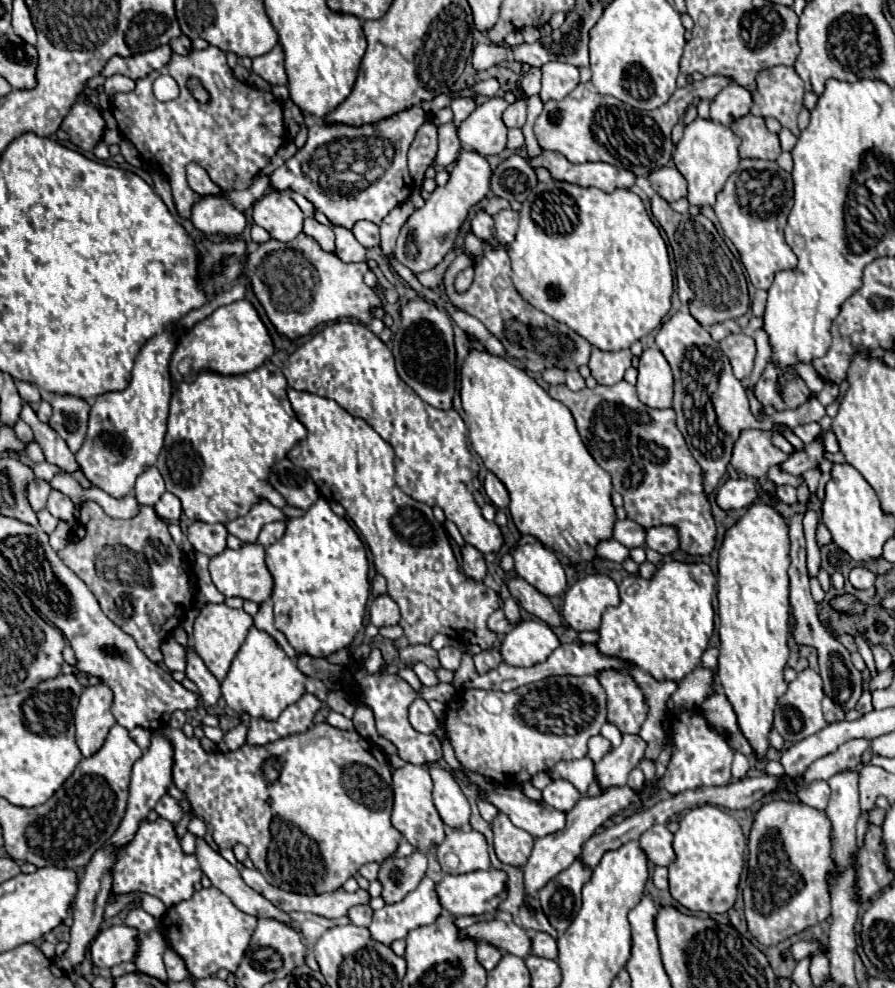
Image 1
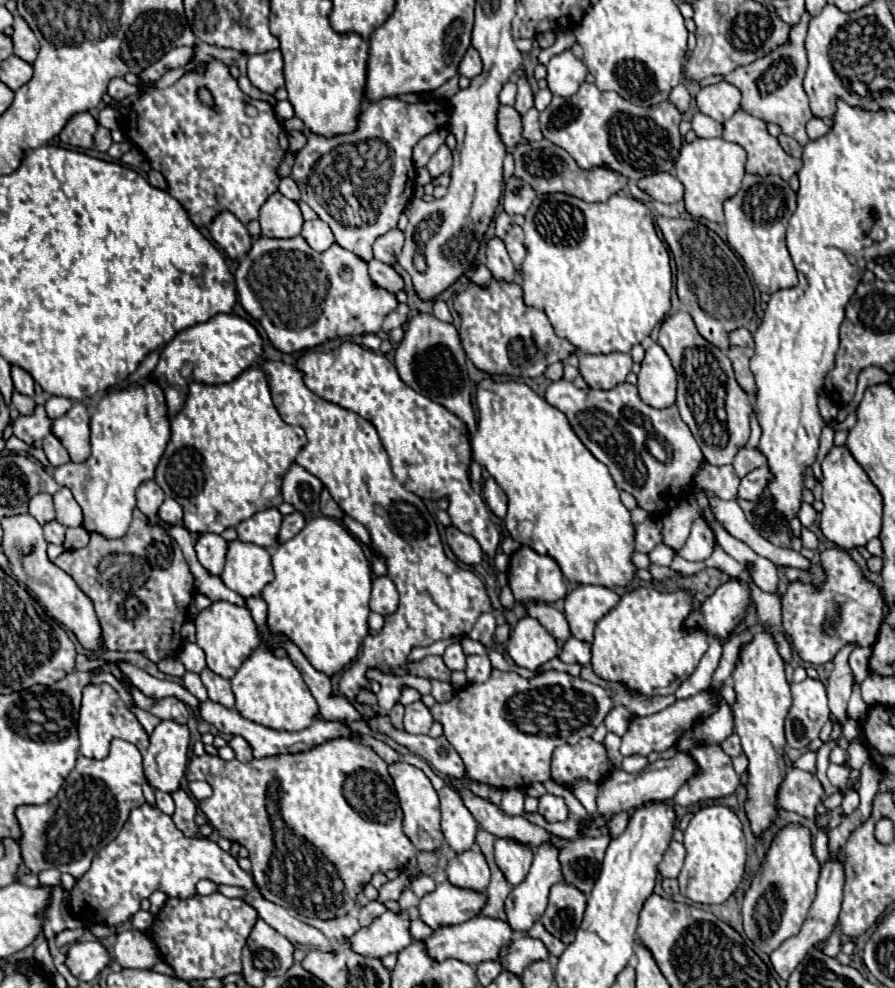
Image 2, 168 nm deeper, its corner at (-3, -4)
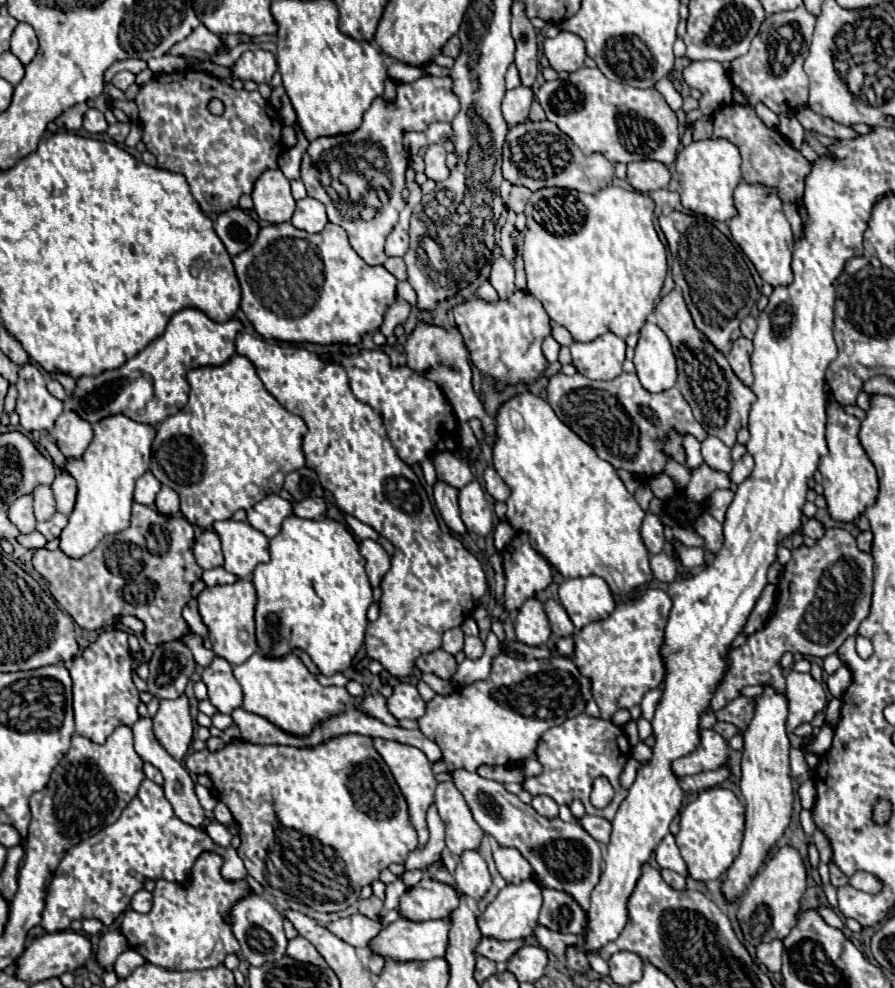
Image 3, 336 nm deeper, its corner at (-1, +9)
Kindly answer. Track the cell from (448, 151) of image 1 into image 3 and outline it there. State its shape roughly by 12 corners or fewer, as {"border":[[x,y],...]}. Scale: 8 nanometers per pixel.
{"border":[[430,145],[424,155],[426,177],[444,181],[446,149]]}

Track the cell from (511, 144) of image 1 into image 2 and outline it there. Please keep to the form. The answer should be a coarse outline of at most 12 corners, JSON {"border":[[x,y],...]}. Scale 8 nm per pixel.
{"border":[[530,108],[524,114],[522,136],[542,140],[538,110]]}

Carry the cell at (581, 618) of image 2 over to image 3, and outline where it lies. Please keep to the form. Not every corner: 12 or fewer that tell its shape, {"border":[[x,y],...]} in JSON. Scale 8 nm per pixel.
{"border":[[602,577],[566,579],[560,603],[576,629],[606,617],[614,597]]}

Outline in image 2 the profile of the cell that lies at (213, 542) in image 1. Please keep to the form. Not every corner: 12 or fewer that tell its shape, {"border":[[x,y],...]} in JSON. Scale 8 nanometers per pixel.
{"border":[[202,534],[196,554],[208,574],[220,576],[228,542]]}

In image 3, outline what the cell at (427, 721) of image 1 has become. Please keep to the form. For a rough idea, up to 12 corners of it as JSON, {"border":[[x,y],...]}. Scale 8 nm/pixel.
{"border":[[400,683],[388,699],[396,719],[420,719],[426,703],[416,685]]}

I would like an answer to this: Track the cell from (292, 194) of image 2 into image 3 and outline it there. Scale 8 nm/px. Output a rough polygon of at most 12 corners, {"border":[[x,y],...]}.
{"border":[[298,123],[292,125],[298,143],[280,155],[286,179],[300,179],[300,159],[308,147]]}

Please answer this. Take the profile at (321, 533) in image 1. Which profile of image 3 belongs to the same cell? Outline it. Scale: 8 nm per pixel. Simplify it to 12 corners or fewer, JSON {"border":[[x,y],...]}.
{"border":[[290,515],[254,569],[264,655],[322,675],[364,643],[372,587],[336,519]]}

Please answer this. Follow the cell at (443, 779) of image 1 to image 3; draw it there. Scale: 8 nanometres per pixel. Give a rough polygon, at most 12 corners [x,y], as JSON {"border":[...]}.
{"border":[[438,783],[434,805],[456,857],[478,849],[482,829],[454,783]]}

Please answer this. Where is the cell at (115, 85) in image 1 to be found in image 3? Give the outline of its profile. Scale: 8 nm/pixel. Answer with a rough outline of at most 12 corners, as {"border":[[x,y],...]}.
{"border":[[120,71],[112,77],[112,85],[128,89],[134,83],[130,71]]}

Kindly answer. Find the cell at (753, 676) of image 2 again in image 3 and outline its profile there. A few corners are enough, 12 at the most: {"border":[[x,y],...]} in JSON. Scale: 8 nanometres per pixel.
{"border":[[764,685],[742,731],[742,851],[726,871],[746,891],[790,823],[786,693]]}

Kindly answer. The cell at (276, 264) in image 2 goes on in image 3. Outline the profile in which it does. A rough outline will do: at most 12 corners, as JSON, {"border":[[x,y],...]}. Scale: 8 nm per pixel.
{"border":[[266,225],[232,257],[264,339],[378,331],[396,277],[340,225]]}

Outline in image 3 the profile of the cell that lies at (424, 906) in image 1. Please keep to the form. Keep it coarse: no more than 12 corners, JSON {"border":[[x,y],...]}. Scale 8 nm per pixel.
{"border":[[356,913],[328,923],[336,937],[356,949],[380,933],[382,921]]}

